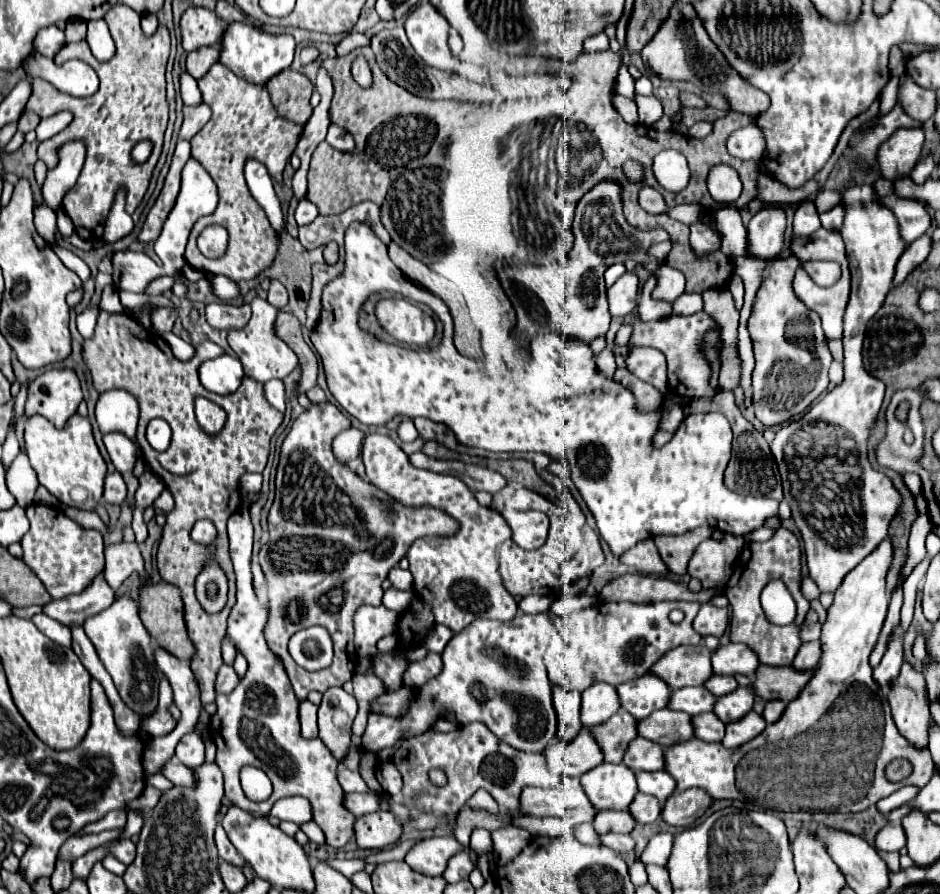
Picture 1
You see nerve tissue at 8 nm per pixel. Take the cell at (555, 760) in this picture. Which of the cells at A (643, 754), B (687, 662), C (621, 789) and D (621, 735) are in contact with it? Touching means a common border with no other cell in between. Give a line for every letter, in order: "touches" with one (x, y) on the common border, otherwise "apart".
A: apart
B: apart
C: touches (592, 768)
D: touches (599, 745)

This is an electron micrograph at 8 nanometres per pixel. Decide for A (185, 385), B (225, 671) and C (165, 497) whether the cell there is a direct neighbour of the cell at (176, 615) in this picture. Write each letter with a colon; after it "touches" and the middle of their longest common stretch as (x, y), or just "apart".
A: touches (183, 616)
B: apart
C: apart

